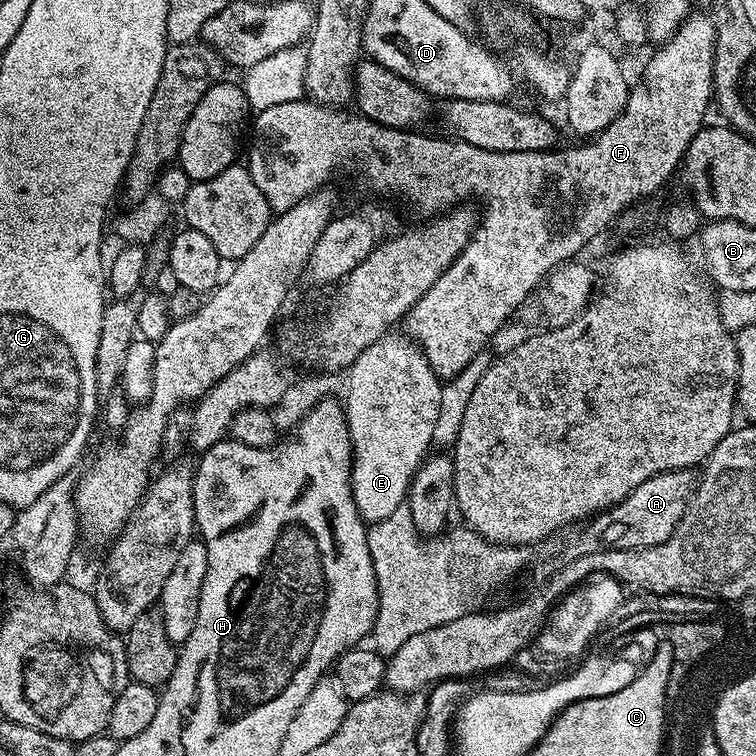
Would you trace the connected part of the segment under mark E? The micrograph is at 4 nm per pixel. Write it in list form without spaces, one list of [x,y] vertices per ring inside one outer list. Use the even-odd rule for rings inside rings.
[[[398,332],[368,346],[346,376],[344,405],[352,444],[352,497],[360,516],[373,524],[405,503],[409,482],[427,457],[436,432],[443,385],[420,345]]]

